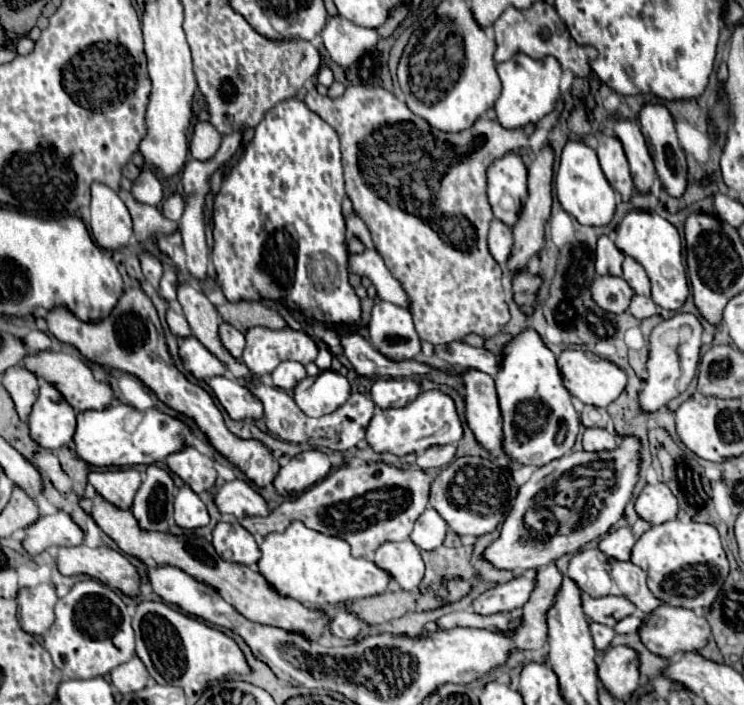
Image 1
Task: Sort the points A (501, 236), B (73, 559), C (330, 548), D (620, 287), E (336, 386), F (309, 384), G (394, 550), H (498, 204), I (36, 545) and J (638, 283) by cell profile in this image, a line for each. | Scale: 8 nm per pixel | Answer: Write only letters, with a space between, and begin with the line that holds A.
A
B
C
D
E F
G
H
I
J

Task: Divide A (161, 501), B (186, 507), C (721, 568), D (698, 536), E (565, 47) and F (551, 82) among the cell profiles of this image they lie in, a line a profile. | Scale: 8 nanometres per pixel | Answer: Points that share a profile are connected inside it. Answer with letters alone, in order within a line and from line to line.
A
B
C D
E
F

